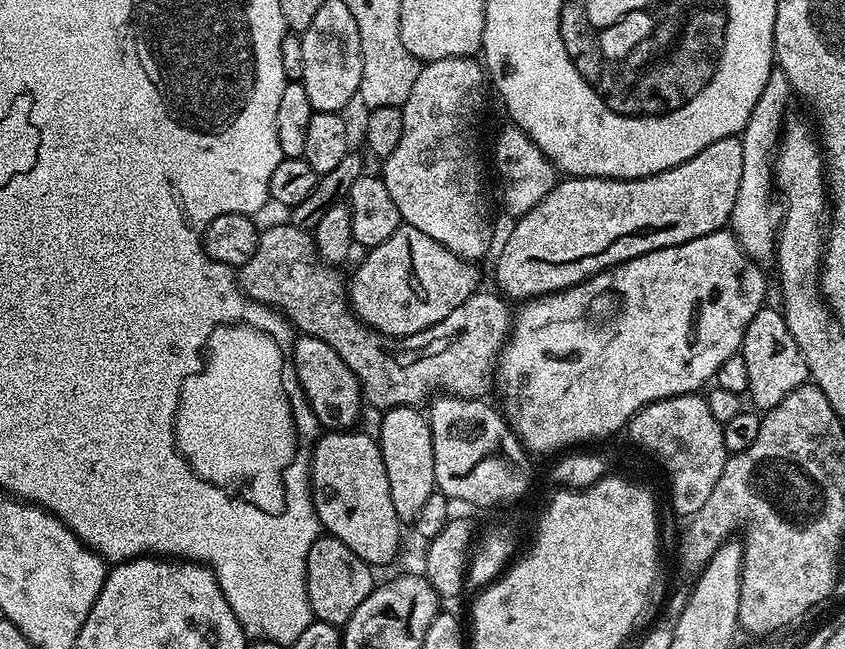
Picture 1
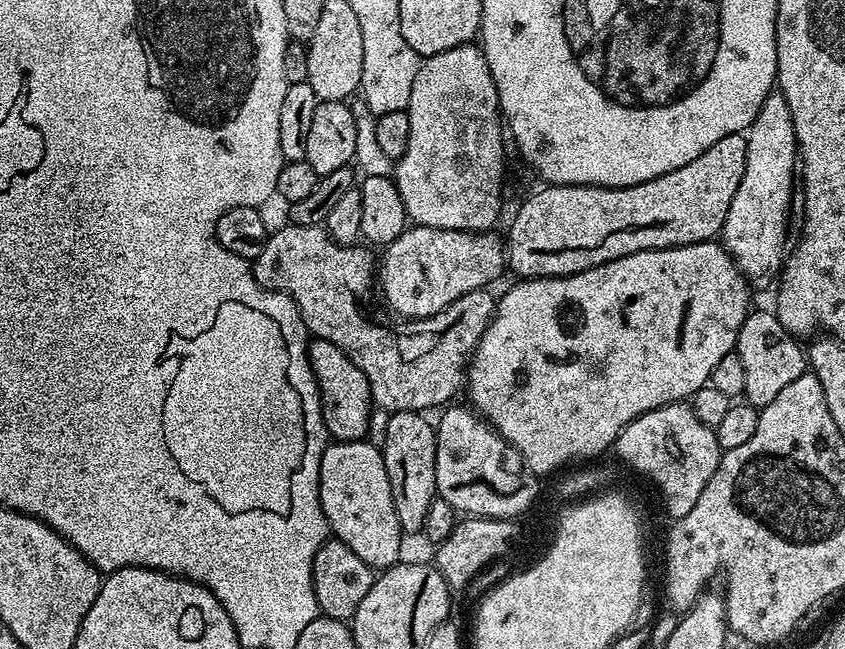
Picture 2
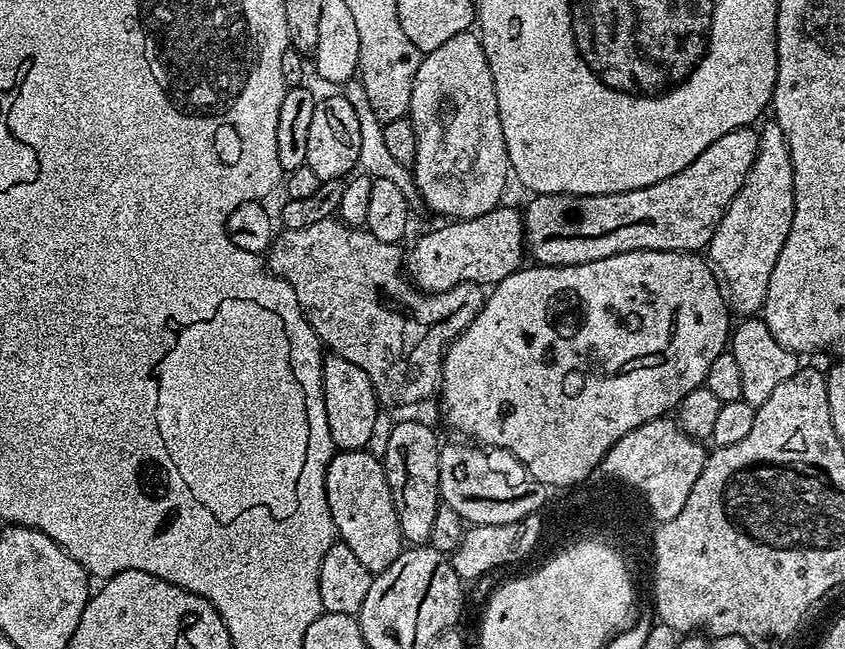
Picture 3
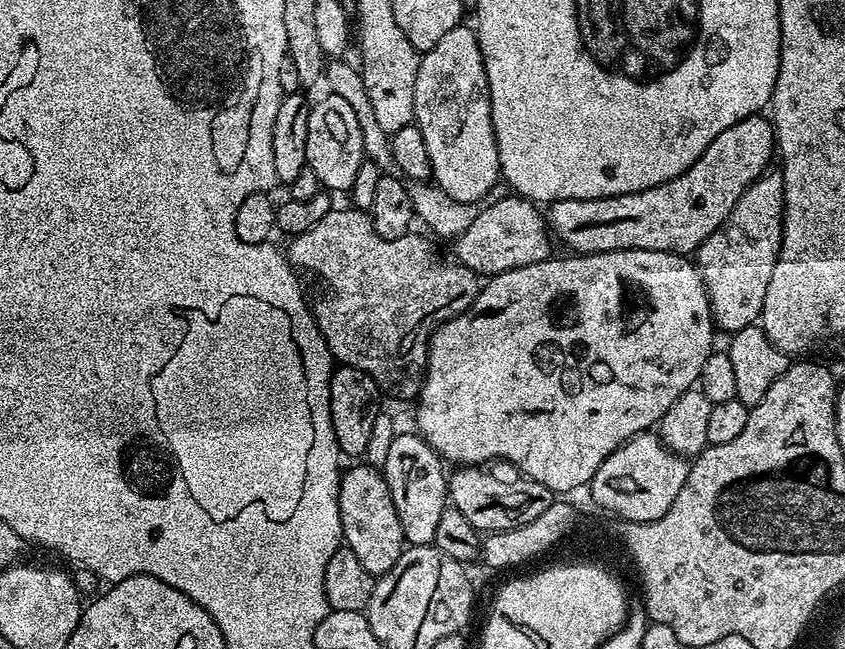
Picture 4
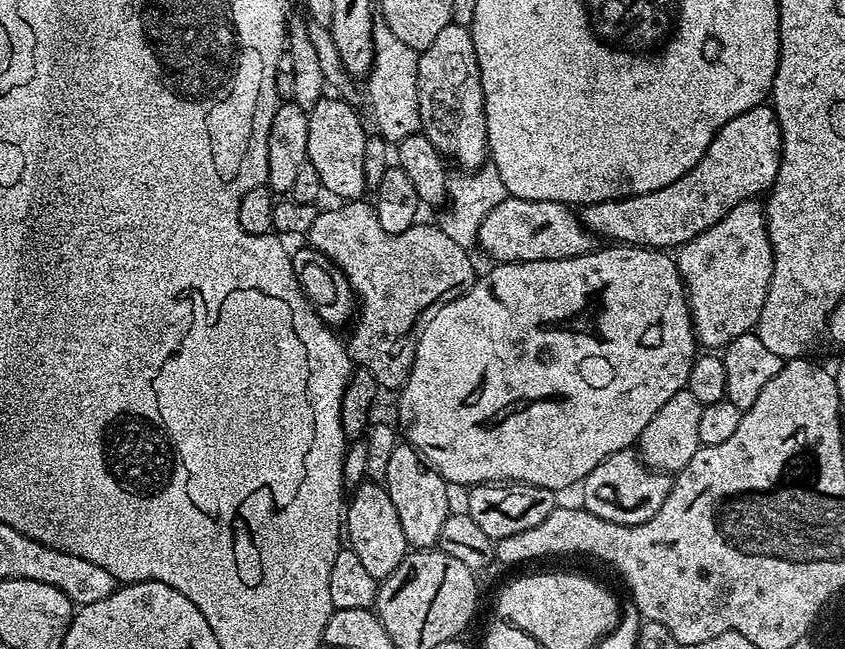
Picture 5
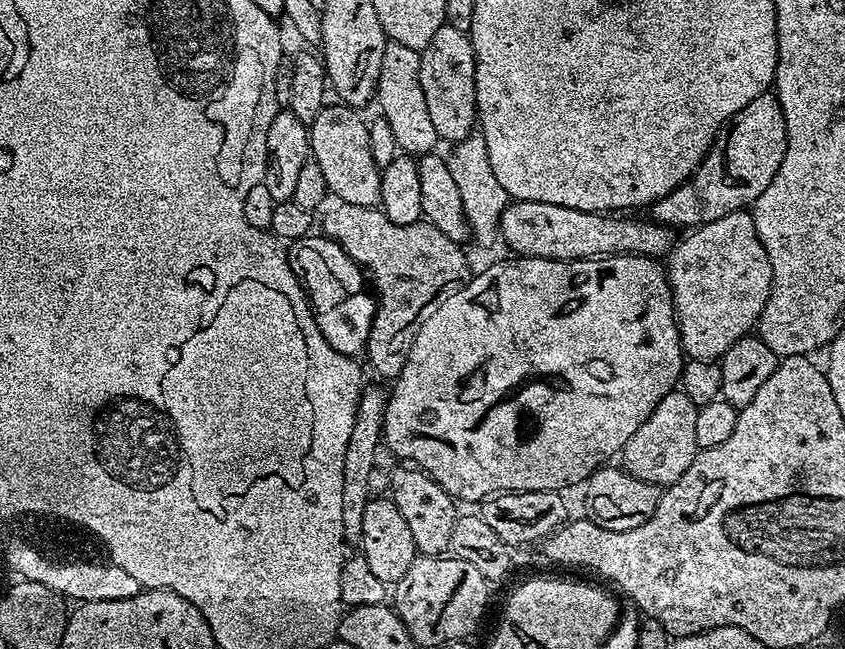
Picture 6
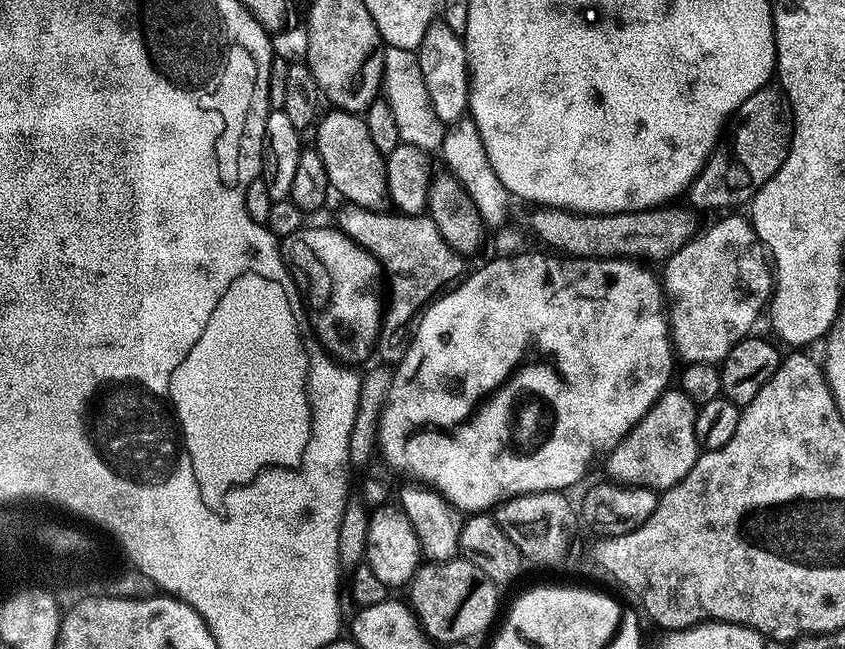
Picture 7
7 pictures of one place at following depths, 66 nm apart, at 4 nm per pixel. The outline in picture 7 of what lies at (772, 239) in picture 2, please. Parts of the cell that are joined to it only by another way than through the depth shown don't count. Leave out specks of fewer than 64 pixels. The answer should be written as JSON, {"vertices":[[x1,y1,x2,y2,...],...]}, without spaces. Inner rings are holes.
{"vertices":[[728,216,725,220,720,220,717,224,710,228,704,229,699,234,692,237,686,242,686,246,682,246,682,250,678,250,671,258,663,261,664,276,662,272,662,287,666,297,666,315,668,317,668,331,672,337,672,346,677,357,681,356,684,364,693,364,694,362,706,362,707,364,719,365,726,358,726,354,730,354,730,350,734,350,736,343,753,331,752,328,756,324,756,319,762,316,766,305,769,303,772,289,774,287,774,272,770,267,769,261,766,259,766,249,761,244,760,239,756,237,756,231,752,228,751,223,747,219,744,220,740,216]]}

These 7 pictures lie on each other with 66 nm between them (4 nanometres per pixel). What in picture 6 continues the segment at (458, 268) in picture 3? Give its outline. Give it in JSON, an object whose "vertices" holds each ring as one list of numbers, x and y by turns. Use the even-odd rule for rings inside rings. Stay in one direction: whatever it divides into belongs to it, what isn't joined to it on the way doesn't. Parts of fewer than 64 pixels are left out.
{"vertices":[[512,200,501,215,499,235,516,256,551,260,595,260,601,256,667,257,674,247,673,229,651,218,627,220,624,214,574,210,550,202]]}

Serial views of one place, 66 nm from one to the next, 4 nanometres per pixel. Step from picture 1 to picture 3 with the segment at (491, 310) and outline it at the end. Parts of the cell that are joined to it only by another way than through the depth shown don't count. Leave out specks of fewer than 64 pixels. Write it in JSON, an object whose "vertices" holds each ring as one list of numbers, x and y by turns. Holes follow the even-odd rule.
{"vertices":[[339,218,314,222,314,226,302,226,302,230,284,228,281,233,273,239,266,253,266,263,274,275,285,280,294,294,298,294,304,316,321,345,329,353,336,353,366,370,381,405,420,404,431,396,433,399,440,386,444,351,480,313,486,299,485,289,479,284,456,284,439,297,440,305,436,308,435,295,421,295,406,279,402,271,406,256,400,244,378,242,374,234,343,224],[392,300,401,300,412,309,403,312]]}

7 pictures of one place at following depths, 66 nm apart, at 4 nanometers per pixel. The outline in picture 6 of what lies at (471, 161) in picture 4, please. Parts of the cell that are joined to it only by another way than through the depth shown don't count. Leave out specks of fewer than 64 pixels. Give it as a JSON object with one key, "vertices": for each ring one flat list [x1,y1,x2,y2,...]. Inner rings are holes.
{"vertices":[[446,22,439,27,427,46,421,49,419,81,422,82,427,113,439,137,449,142,467,137,476,122,476,67,467,33,456,30]]}

